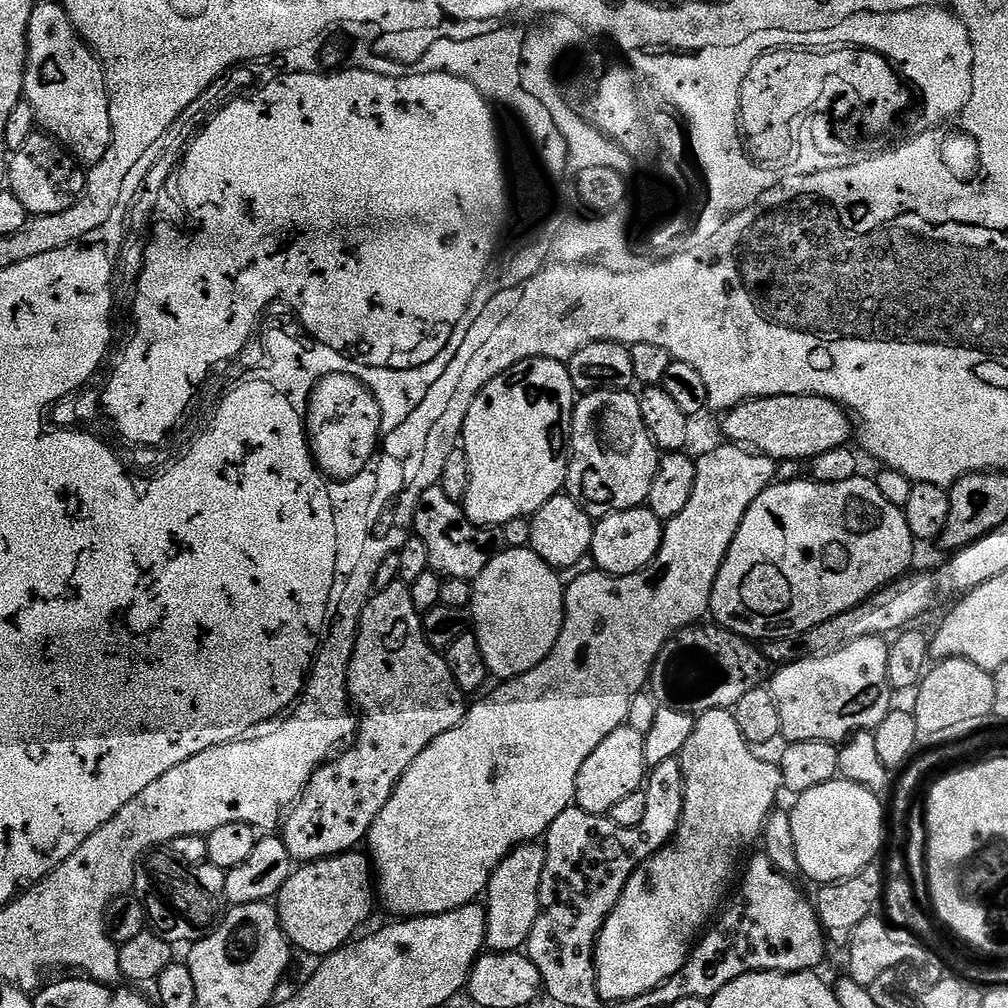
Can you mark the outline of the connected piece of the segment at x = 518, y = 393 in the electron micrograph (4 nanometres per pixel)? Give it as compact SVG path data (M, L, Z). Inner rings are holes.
M551 356L518 362L476 393L474 402L470 402L462 433L466 462L470 462L470 490L466 490L462 507L470 522L479 528L496 528L513 518L531 518L539 508L546 506L546 502L550 502L550 498L565 491L572 411L576 408L577 399L578 393L568 373L567 363L553 360Z

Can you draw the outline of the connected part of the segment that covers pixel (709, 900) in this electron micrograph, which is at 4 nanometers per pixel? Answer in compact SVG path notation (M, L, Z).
M715 708L714 710L701 712L696 716L694 734L690 734L690 739L686 741L686 746L682 746L678 757L680 769L684 775L684 812L680 816L680 825L678 826L676 835L673 839L669 840L663 848L660 848L653 854L649 860L644 860L636 867L634 874L626 882L626 886L622 890L622 894L618 898L614 910L606 918L606 922L600 931L600 936L596 940L596 989L603 1000L609 1002L615 1002L615 1000L621 1000L621 1002L638 1000L641 996L646 996L648 993L656 991L656 989L670 979L671 976L679 976L682 969L684 969L685 962L688 961L688 957L692 955L692 949L694 947L693 941L709 927L710 921L717 915L721 905L725 903L724 891L727 890L728 883L732 880L732 875L734 875L734 880L738 869L741 867L740 855L742 855L755 840L757 843L757 841L763 837L766 822L777 807L776 799L779 798L780 792L782 793L782 789L784 788L784 779L780 773L779 763L772 761L771 764L770 761L763 760L762 757L755 756L752 752L755 752L753 745L749 744L748 739L742 734L740 721L737 713L733 711L733 709Z

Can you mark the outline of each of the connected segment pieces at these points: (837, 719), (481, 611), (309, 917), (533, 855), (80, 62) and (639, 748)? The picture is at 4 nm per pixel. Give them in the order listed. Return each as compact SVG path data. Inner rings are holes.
M867 636L858 638L825 656L807 656L789 664L779 665L771 673L770 691L778 706L780 736L786 738L788 744L811 740L843 742L856 732L874 730L880 725L882 718L886 718L886 714L894 708L894 689L888 673L889 647L889 641L885 637Z
M505 547L471 581L470 620L489 673L497 681L514 680L534 670L554 650L564 625L564 589L560 574L531 547Z
M353 850L343 856L301 863L274 897L274 907L293 949L323 958L359 933L356 931L372 916L372 900L374 904L374 869L363 851Z
M543 843L519 844L494 870L488 883L486 893L486 918L485 945L494 952L515 952L523 949L530 938L530 930L534 930L534 922L540 913L540 887L542 886L542 866L545 865Z
M59 2L37 3L32 9L32 17L28 23L28 61L24 67L23 99L34 110L37 125L47 135L59 140L81 165L91 166L102 162L106 150L112 148L110 102L104 82L104 66L85 40L76 33L76 27Z
M627 726L614 730L614 734L610 734L606 742L602 742L602 746L598 746L586 762L582 762L582 770L578 770L575 807L591 816L608 816L613 806L622 802L622 798L645 787L649 772L644 734Z

